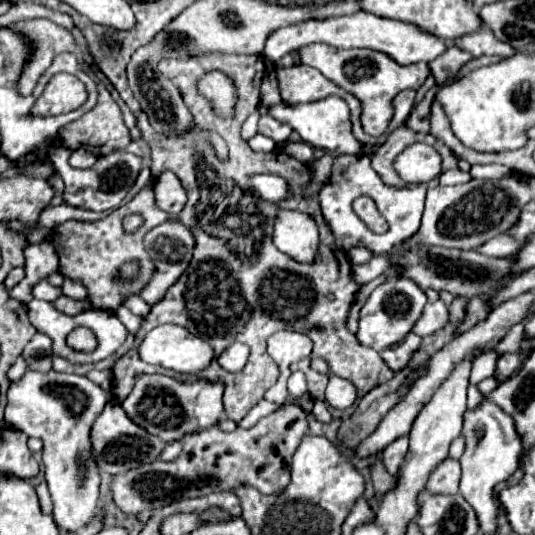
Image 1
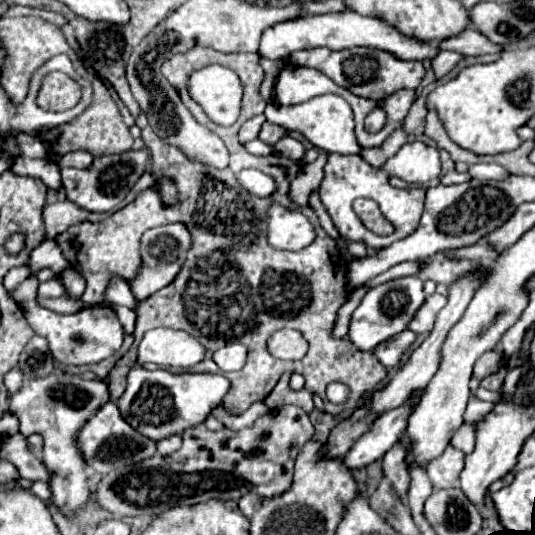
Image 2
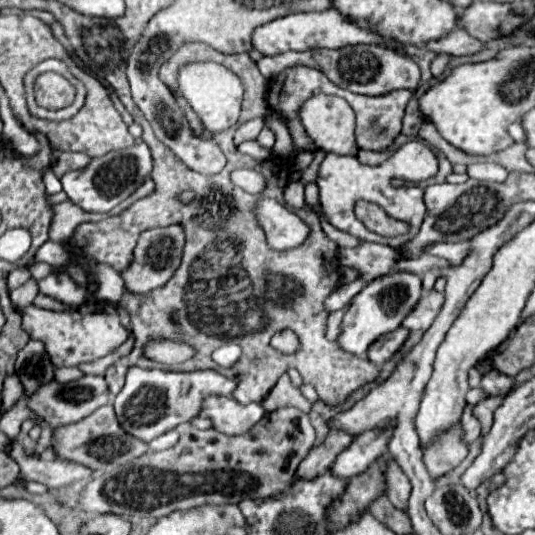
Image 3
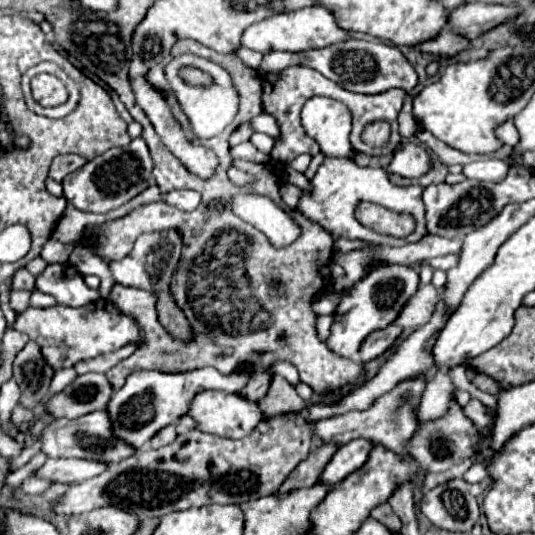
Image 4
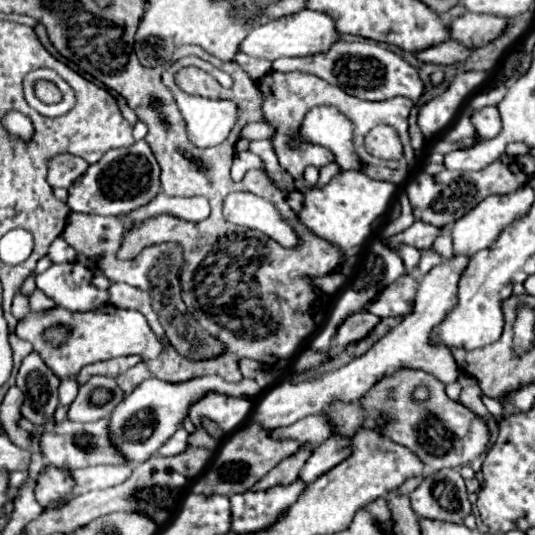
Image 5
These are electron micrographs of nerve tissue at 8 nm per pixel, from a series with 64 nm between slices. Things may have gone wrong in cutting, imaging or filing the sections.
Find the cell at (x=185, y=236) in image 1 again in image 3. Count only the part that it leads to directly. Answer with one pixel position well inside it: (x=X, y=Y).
(x=159, y=252)

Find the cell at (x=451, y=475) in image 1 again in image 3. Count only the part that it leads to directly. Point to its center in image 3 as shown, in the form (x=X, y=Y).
(x=448, y=450)

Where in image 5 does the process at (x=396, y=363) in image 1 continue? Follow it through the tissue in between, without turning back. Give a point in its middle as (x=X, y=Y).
(x=356, y=327)

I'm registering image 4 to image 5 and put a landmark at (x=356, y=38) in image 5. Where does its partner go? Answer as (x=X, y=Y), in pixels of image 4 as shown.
(x=349, y=33)

